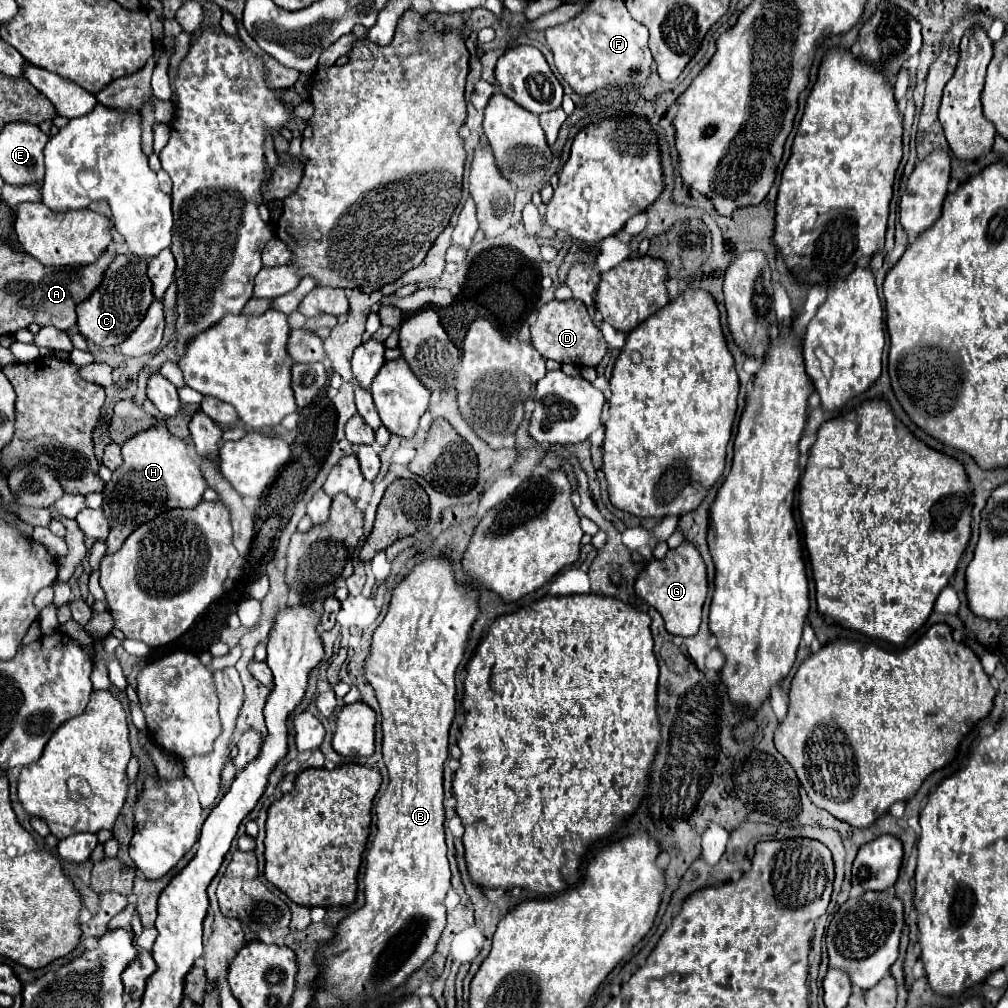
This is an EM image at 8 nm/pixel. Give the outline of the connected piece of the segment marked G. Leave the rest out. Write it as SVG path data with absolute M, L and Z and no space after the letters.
M684 541L676 549L670 549L664 559L650 559L644 571L638 575L634 589L646 603L658 609L658 613L666 623L668 633L682 637L690 637L698 633L702 605L708 595L708 577L706 577L704 559L694 547L694 543Z

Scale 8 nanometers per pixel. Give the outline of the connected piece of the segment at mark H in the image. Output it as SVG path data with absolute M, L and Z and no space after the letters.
M164 425L128 439L122 445L122 457L124 463L112 473L112 479L102 491L102 511L110 523L110 535L106 539L108 555L114 555L134 529L168 509L194 509L208 487L198 463L188 455L184 441L174 437Z

